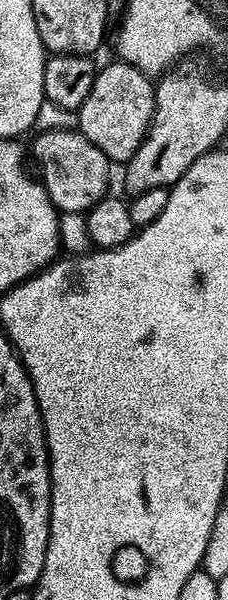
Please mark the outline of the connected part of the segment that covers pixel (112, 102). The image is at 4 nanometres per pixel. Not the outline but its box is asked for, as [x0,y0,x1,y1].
[77,59,155,163]

